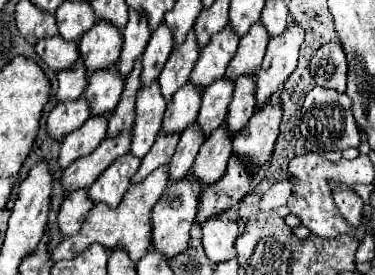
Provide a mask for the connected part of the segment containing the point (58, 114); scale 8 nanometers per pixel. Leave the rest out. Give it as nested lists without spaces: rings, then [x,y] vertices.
[[[78,98],[76,102],[62,102],[58,104],[48,120],[46,120],[46,128],[48,128],[48,134],[56,140],[64,138],[66,134],[74,132],[76,128],[80,128],[86,120],[88,120],[88,104]]]

